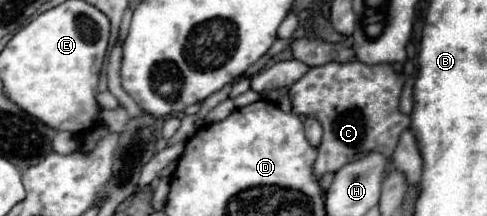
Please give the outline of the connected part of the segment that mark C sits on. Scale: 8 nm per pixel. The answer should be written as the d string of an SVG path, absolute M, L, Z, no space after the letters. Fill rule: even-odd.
M357 59L347 63L327 63L311 67L289 89L291 107L297 115L315 117L323 127L321 153L313 163L313 175L321 179L325 173L335 173L363 153L381 153L391 159L399 135L409 127L409 117L399 111L399 97L407 75L389 63L365 65Z

